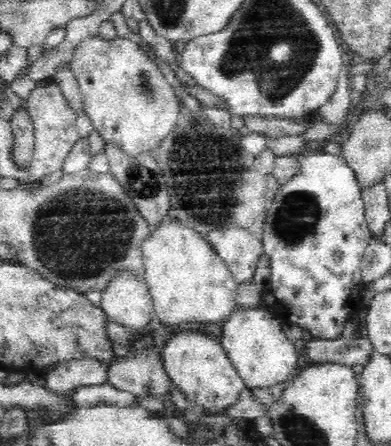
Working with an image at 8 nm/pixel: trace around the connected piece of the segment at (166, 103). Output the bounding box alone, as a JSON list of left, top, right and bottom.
[70,35,182,154]

